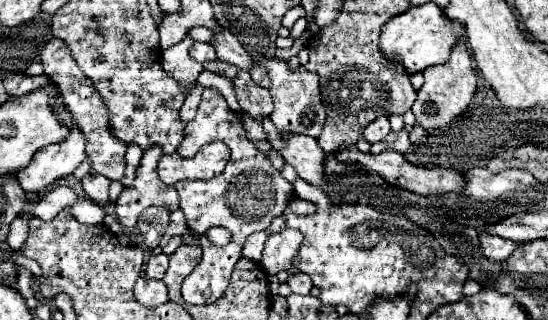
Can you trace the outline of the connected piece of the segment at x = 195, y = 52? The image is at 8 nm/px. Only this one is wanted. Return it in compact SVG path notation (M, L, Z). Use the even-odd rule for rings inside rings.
M194 42L190 48L190 56L198 62L208 62L208 60L216 60L216 52L210 44L204 42Z

